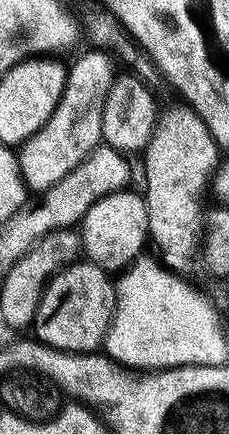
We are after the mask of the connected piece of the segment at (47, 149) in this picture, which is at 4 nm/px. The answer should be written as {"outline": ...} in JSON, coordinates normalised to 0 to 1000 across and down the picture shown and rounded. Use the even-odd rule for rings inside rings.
{"outline":[[[402,113],[389,120],[389,127],[358,129],[332,147],[310,147],[297,194],[236,270],[218,270],[188,297],[83,341],[87,406],[105,410],[127,442],[214,440],[297,401],[323,399],[384,359],[441,336],[454,316],[445,260],[463,224],[515,180],[515,161],[507,164],[489,147],[493,129],[467,118]]]}

